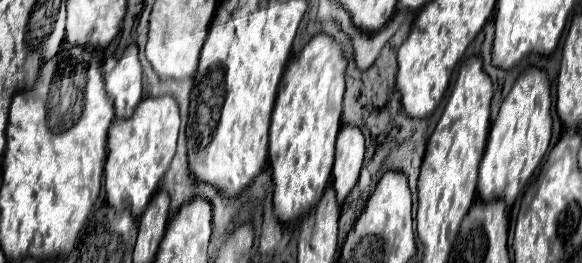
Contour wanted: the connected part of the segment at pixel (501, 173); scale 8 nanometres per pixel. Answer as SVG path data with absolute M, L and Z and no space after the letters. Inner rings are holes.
M528 68L518 76L512 90L504 98L498 118L492 124L484 158L480 162L478 174L478 196L480 200L502 198L508 206L514 204L516 196L524 188L526 178L534 174L540 160L544 158L550 134L552 134L552 118L550 118L550 80L544 70Z

